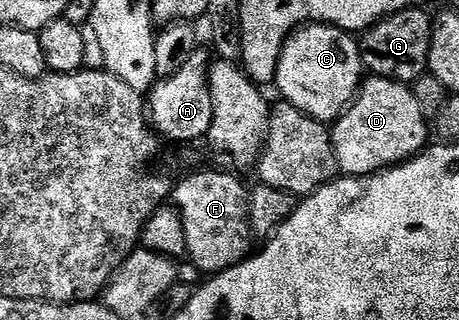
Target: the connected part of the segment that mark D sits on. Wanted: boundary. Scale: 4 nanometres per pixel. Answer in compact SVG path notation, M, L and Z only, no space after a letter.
M369 76L361 84L356 100L331 126L336 168L345 177L364 177L368 173L378 173L381 169L391 169L393 165L400 165L417 156L429 144L428 129L430 133L429 118L422 115L422 107L418 107L418 99L414 99L409 86L385 77Z

